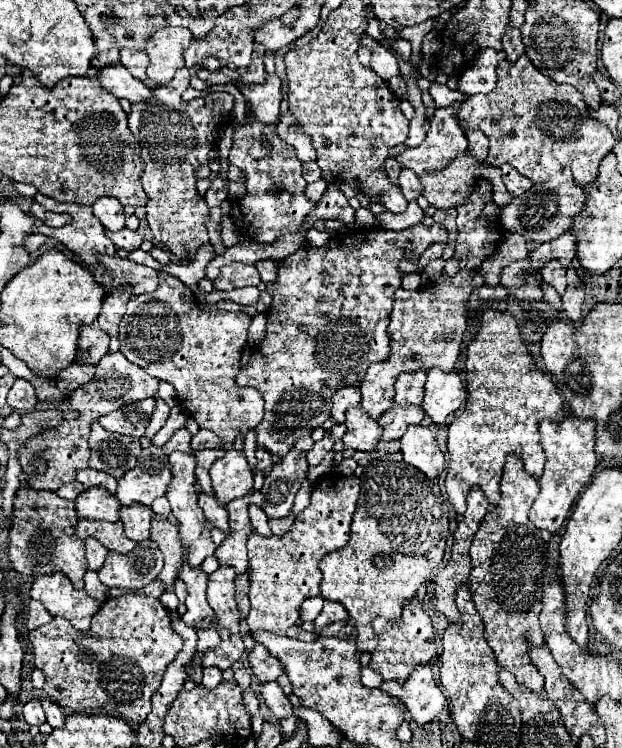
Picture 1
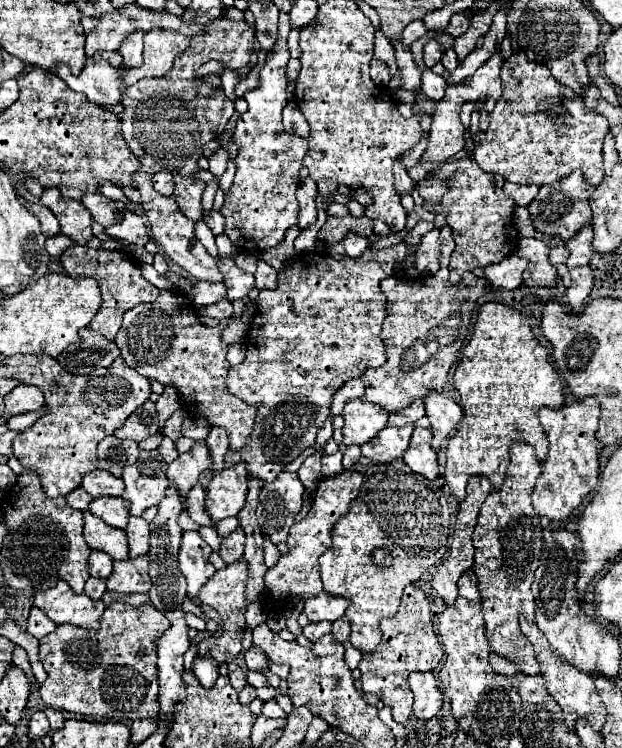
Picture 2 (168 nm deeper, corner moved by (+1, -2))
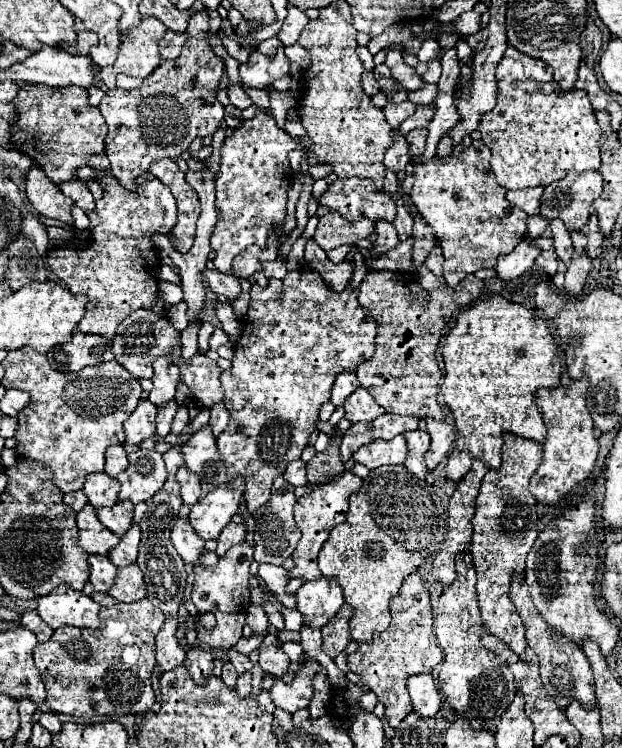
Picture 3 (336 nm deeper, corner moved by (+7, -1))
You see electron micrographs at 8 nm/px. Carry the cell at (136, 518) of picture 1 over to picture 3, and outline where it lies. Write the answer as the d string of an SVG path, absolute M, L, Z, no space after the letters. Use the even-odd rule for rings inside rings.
M135 523L129 533L125 533L119 541L119 545L115 549L109 551L109 559L117 565L117 567L125 567L135 563L137 559L137 547L139 547L139 525Z

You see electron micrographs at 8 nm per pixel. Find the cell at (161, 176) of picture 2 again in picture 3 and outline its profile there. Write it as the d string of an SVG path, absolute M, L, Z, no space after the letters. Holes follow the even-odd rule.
M111 169L99 173L95 181L99 181L103 197L97 199L97 207L87 213L87 229L91 231L89 245L81 249L55 245L47 251L47 263L59 281L87 297L85 315L77 325L79 331L113 339L119 323L127 315L137 309L151 309L157 301L159 255L153 235L167 235L171 231L177 221L177 207L169 187L149 171L137 177L133 191L121 187Z

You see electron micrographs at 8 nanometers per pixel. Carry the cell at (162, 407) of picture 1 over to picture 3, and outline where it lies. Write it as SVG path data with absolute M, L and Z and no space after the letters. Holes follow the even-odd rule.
M157 357L153 361L153 389L149 393L149 401L157 407L165 405L175 397L175 387L179 383L179 369L169 357Z

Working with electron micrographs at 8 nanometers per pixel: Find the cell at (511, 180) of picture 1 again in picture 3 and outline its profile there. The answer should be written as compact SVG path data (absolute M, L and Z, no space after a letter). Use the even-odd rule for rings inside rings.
M529 187L529 189L519 189L519 191L507 191L507 201L511 201L515 207L523 209L529 215L539 215L541 193L543 193L543 187Z

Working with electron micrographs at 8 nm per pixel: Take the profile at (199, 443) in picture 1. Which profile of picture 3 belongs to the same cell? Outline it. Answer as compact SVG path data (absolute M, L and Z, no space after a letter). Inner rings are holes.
M153 433L151 437L147 437L139 447L153 449L153 451L157 451L157 453L165 453L165 451L169 451L169 449L171 449L171 445L169 445L161 435L157 435L157 433Z

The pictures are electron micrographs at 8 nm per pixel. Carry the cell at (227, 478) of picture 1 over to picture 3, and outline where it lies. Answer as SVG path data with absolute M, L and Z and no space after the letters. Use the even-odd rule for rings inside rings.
M237 477L231 483L223 483L197 505L191 507L189 523L201 539L217 539L221 529L237 513L243 497L243 479Z

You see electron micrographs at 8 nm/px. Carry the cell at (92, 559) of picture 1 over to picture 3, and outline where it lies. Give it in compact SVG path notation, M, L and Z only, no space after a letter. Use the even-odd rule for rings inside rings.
M89 555L89 571L91 571L91 585L95 591L109 591L117 573L117 567L103 555Z

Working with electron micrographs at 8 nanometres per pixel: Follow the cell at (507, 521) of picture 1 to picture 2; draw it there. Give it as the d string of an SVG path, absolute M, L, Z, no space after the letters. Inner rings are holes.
M513 444L509 448L511 464L505 474L505 482L499 490L493 490L481 506L479 522L473 532L475 546L475 564L473 572L477 576L477 586L481 592L481 610L485 614L485 634L491 648L497 654L513 652L513 646L521 646L521 656L503 656L509 662L521 666L523 672L539 672L539 664L533 656L533 646L519 630L519 614L525 614L527 620L535 618L533 602L533 574L539 566L539 554L543 548L543 530L539 516L531 508L531 492L541 474L541 462L535 456L533 446Z

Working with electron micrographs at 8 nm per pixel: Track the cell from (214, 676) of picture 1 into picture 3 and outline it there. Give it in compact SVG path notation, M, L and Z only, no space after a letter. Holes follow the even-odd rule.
M193 647L193 649L187 651L185 667L189 669L193 681L197 685L201 685L211 675L211 669L213 669L213 653L211 651L205 651L201 647Z

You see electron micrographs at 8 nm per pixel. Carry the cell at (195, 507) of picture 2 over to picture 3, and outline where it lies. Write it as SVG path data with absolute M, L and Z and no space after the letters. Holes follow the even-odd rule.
M181 465L181 469L177 471L177 479L181 483L181 499L185 505L195 505L201 497L201 485L199 485L199 477L197 473L191 473L185 465Z

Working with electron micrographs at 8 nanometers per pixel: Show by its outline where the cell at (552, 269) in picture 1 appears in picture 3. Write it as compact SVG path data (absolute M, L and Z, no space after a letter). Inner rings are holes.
M551 221L551 231L553 231L553 241L555 241L555 251L557 251L557 257L569 265L571 261L571 255L573 255L573 245L571 245L571 237L569 237L569 231L565 229L563 221Z

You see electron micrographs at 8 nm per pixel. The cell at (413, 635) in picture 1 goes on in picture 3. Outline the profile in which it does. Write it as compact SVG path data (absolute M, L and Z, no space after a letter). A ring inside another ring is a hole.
M419 573L405 577L403 587L391 601L391 617L391 625L385 631L375 633L371 643L361 645L355 653L351 653L347 663L353 673L361 675L367 689L385 705L385 719L391 727L395 727L413 711L407 693L407 679L415 673L427 673L443 661L443 649L437 645L433 635L431 595Z

